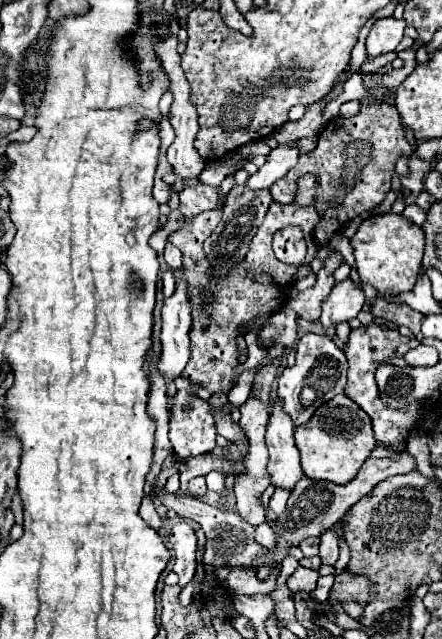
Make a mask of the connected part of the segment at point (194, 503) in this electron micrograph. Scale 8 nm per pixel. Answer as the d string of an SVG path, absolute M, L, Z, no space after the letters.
M163 490L161 494L157 494L157 500L163 502L167 508L175 510L179 516L187 516L187 518L195 520L203 528L203 532L207 536L207 550L205 550L205 558L203 558L205 566L213 566L213 568L249 566L249 564L253 564L255 556L265 550L253 538L255 528L249 526L247 522L243 522L239 518L239 514L235 514L235 512L227 512L227 510L219 510L215 506L209 506L201 498L195 498L191 494L169 494Z

